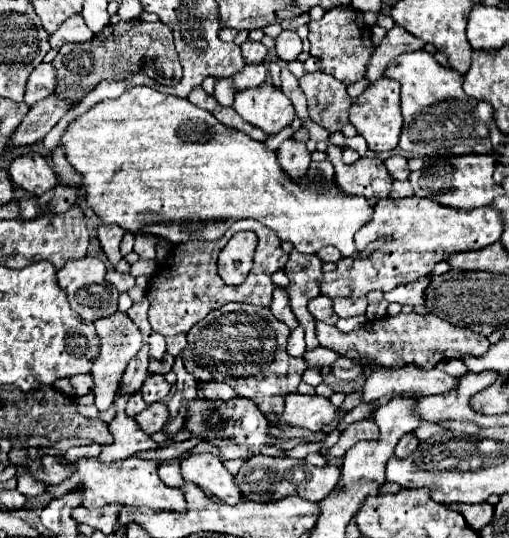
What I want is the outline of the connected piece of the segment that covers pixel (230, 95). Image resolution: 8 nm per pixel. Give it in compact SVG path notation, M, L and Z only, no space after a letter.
M218 77L216 79L216 87L214 87L214 97L224 105L230 107L234 101L234 93L236 93L236 85L232 77Z

